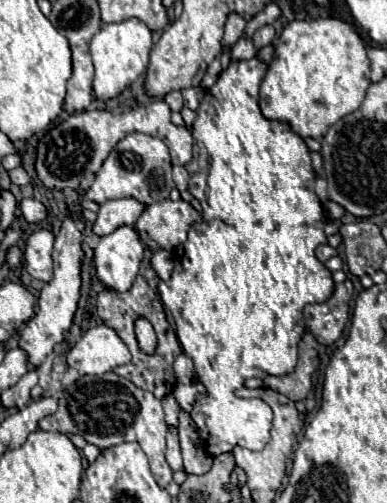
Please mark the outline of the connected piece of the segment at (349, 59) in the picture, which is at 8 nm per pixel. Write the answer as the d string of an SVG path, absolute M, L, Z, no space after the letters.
M337 17L295 19L279 41L261 83L259 107L267 119L289 123L301 137L319 139L343 115L359 109L371 83L367 49L357 29Z

